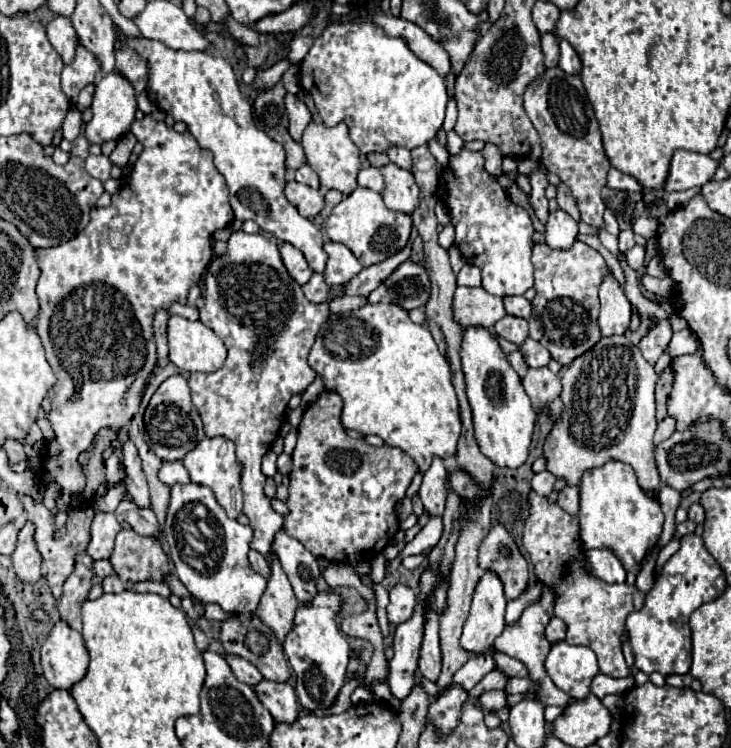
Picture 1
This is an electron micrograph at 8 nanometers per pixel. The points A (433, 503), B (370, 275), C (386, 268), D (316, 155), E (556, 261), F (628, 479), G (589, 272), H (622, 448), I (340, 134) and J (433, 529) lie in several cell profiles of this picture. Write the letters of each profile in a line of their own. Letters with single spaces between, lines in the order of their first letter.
A
B C
D I
E G
F
H
J

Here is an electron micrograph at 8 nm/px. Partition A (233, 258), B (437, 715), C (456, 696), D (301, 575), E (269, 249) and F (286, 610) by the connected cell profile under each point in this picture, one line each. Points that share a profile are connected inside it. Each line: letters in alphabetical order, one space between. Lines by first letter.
A E
B C
D
F

